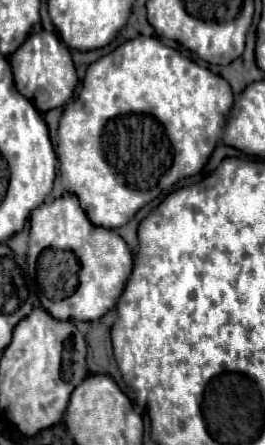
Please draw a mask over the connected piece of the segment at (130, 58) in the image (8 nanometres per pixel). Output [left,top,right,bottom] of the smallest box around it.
[56,37,232,227]

